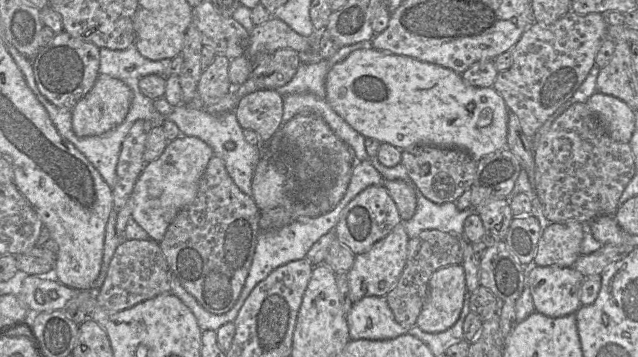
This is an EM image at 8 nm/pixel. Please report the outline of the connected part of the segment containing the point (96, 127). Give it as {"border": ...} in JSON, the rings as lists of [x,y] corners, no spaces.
{"border":[[[99,74],[93,87],[72,109],[72,130],[78,137],[102,135],[123,122],[132,101],[132,91],[119,79]]]}

